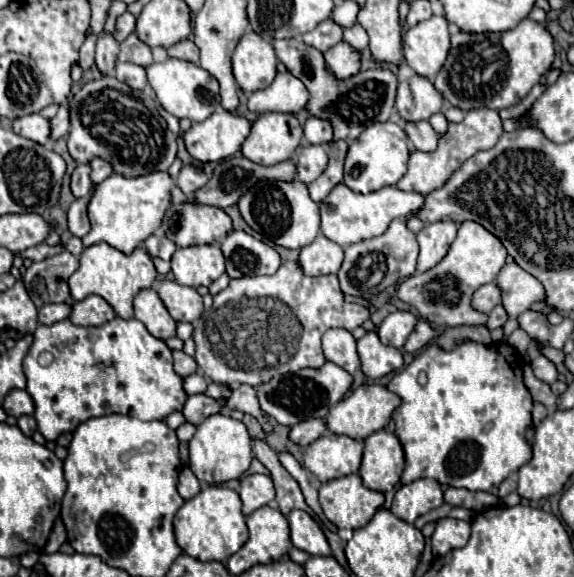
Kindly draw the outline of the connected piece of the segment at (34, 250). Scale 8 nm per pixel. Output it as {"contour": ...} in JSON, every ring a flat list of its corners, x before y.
{"contour":[[40,243,40,245,34,245,34,247,24,249,24,251,20,253,20,257,22,257,22,259,32,259,32,261,44,261,46,257,52,257,52,255,56,255,56,253,60,253,60,251,64,251,62,245,50,247,50,245,46,245,46,243]]}

